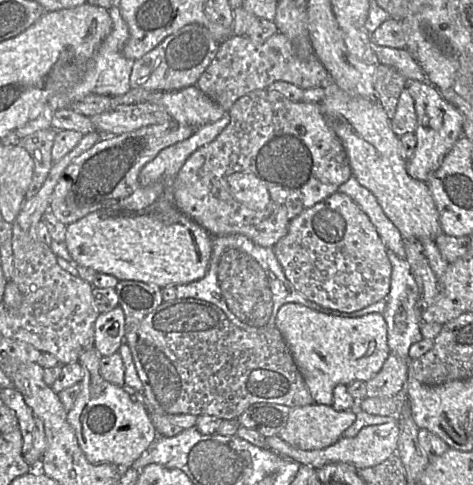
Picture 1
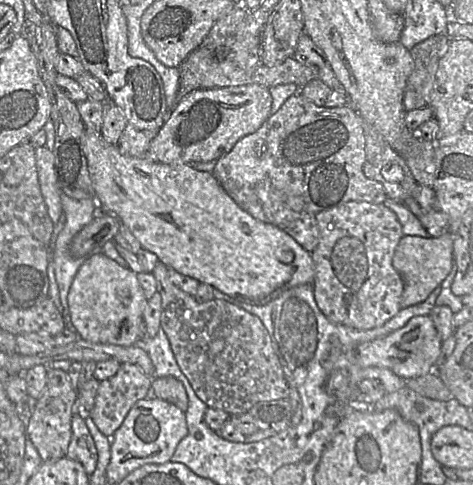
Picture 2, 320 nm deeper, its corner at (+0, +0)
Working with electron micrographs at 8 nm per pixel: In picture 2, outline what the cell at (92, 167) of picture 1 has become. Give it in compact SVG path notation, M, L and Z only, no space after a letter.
M258 84L192 91L175 105L165 123L151 140L144 156L154 162L168 165L218 160L231 151L241 138L257 131L272 114L271 107L270 89Z

